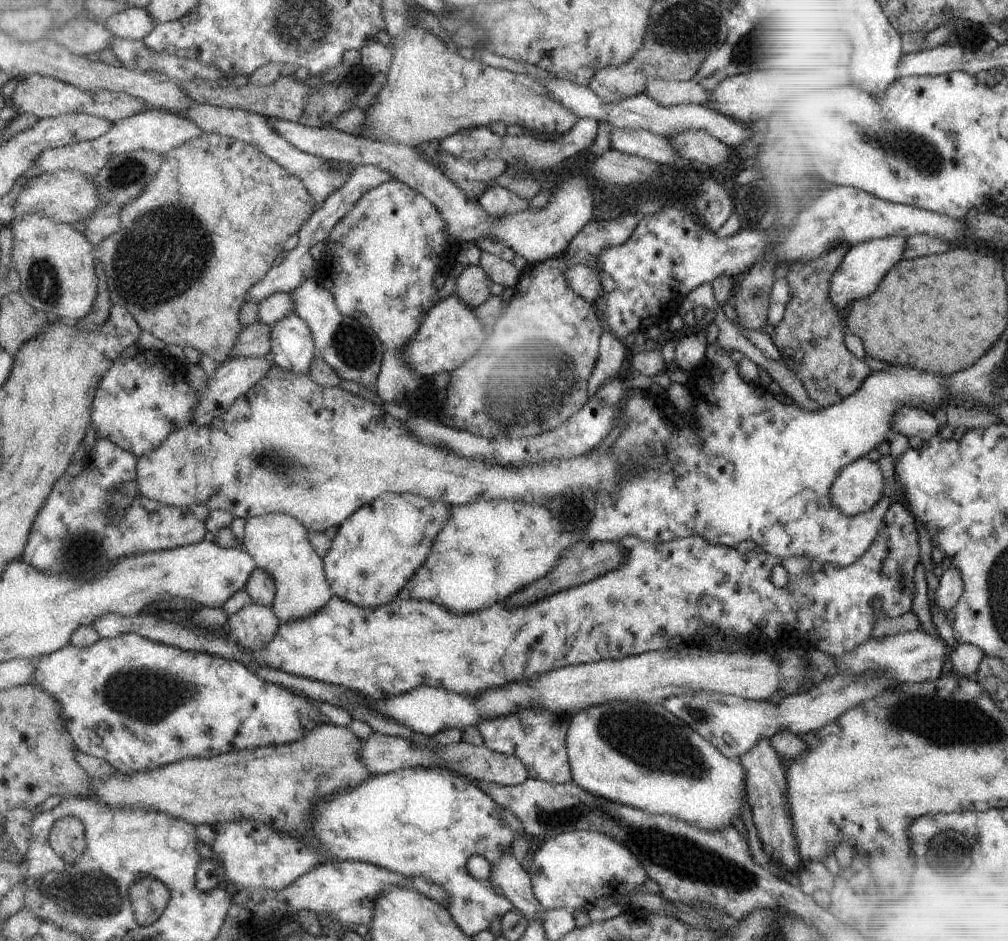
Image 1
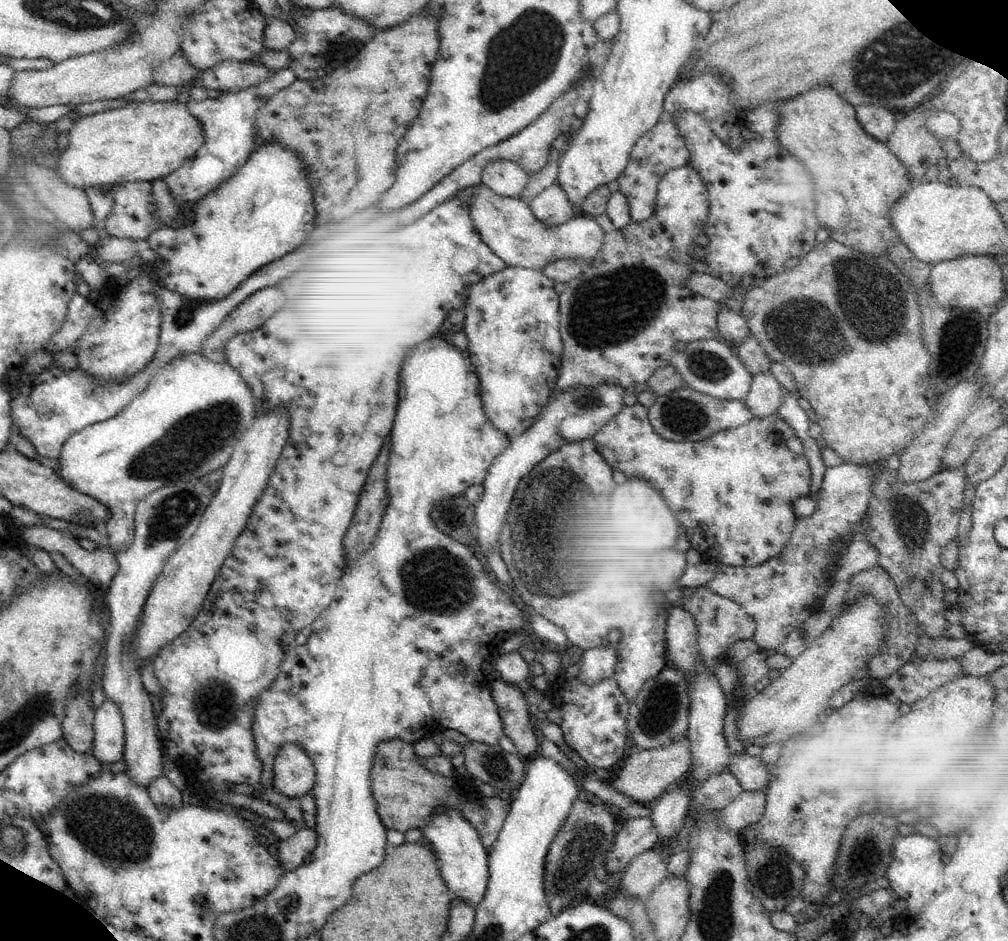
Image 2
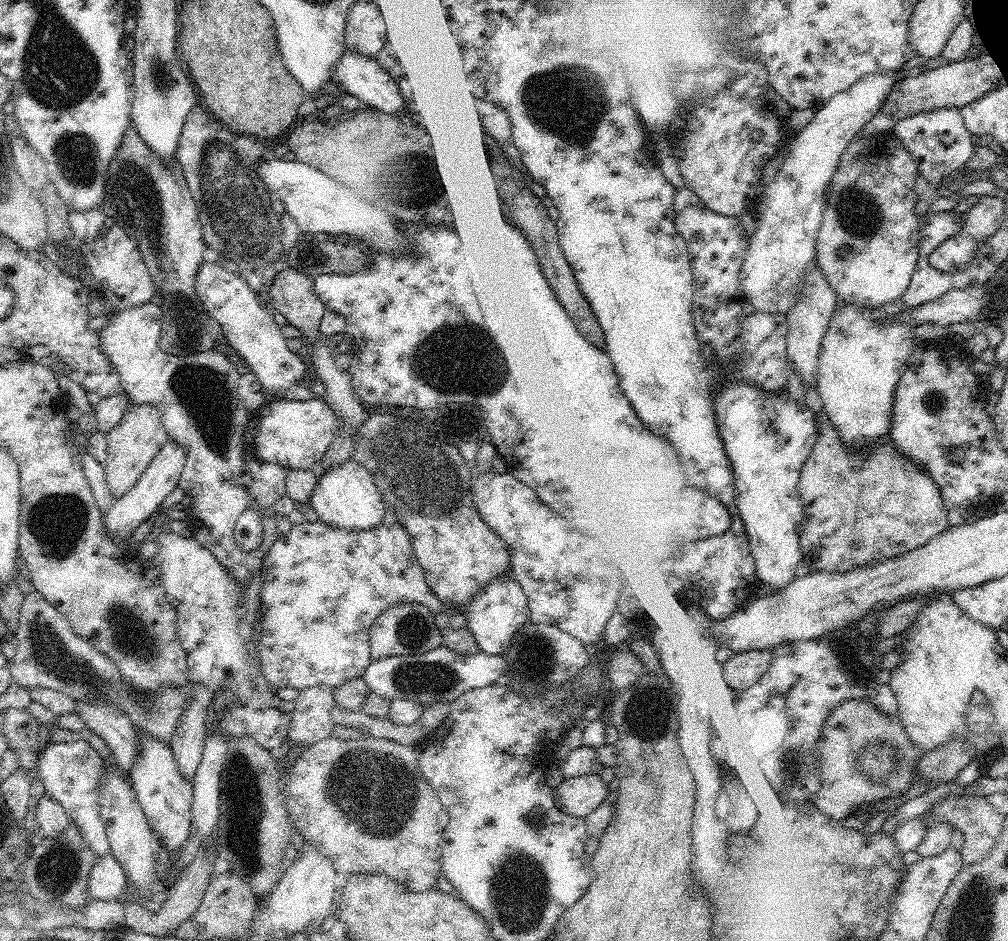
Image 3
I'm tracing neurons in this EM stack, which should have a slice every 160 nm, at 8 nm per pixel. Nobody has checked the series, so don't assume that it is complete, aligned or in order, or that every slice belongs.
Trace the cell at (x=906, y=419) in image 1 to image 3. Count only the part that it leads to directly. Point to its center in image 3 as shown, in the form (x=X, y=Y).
(x=366, y=30)

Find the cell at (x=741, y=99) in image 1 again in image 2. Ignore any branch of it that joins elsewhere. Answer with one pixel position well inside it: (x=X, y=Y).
(x=667, y=908)

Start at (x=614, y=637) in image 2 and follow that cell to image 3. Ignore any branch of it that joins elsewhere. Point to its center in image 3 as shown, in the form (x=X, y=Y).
(x=243, y=315)

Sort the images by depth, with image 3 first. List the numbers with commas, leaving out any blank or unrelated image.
3, 2, 1

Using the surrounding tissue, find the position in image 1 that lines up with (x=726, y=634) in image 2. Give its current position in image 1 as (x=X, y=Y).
(x=514, y=195)

